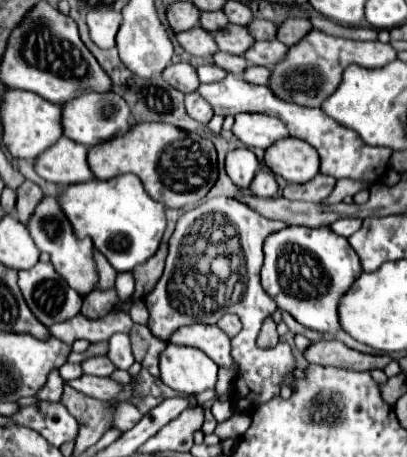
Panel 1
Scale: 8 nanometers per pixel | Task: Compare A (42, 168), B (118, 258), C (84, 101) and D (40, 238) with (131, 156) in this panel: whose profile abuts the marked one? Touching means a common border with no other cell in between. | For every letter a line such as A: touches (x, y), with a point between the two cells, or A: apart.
A: touches (89, 164)
B: touches (141, 183)
C: touches (113, 138)
D: apart

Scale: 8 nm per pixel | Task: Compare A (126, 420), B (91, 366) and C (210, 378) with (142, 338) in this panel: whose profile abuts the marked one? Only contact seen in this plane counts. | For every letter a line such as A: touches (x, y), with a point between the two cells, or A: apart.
A: apart
B: apart
C: touches (159, 359)

